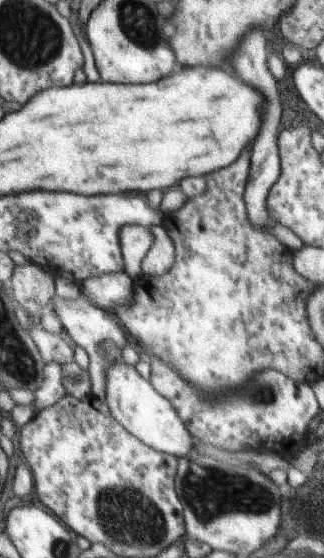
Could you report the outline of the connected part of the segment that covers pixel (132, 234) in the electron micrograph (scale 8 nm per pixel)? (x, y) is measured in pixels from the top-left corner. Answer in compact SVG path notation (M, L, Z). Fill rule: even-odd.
M126 225L121 230L122 255L125 259L125 272L133 279L144 278L141 268L142 258L151 248L154 236L149 226Z

